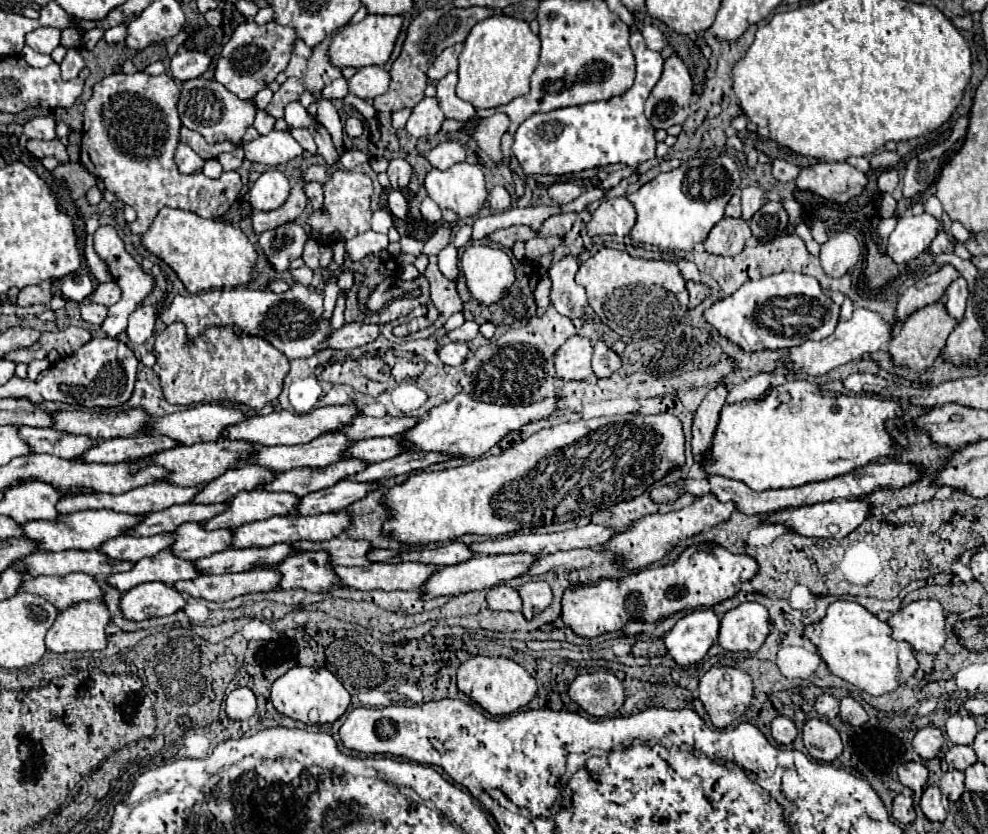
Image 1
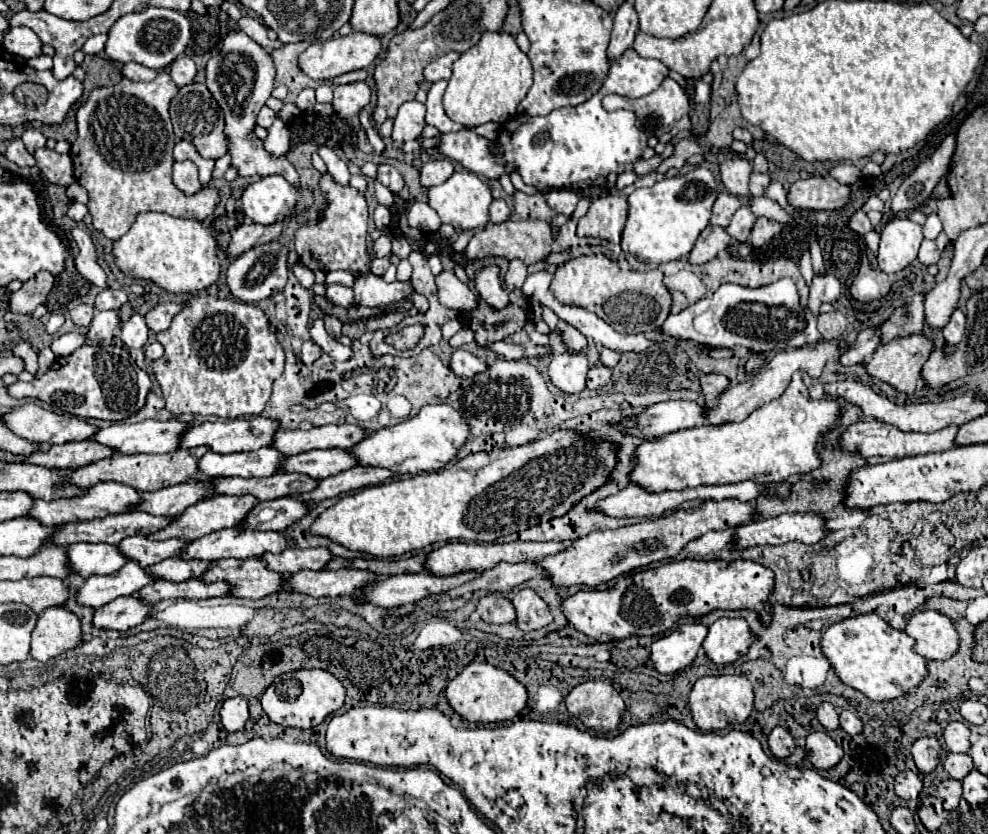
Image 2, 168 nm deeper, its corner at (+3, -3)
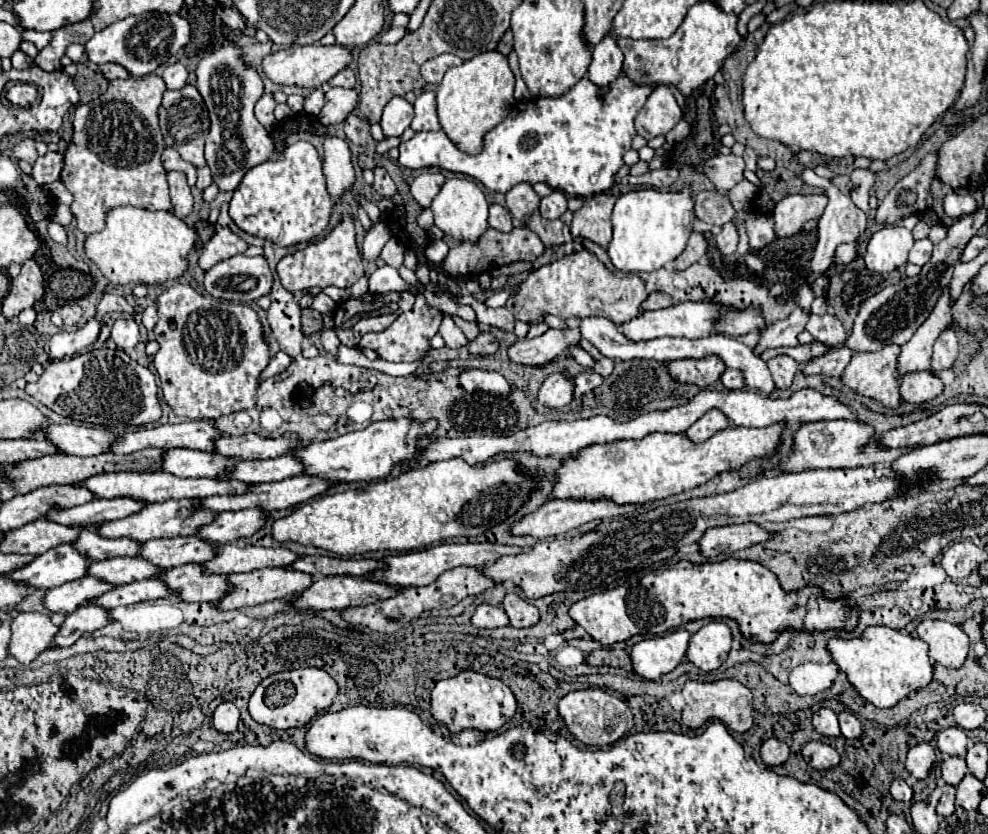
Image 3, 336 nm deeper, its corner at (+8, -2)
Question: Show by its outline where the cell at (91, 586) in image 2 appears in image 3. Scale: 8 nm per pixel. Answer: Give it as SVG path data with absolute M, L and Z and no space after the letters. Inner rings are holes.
M88 576L88 578L66 582L64 586L58 586L56 590L48 590L44 604L52 612L72 614L80 606L92 602L100 594L106 594L108 590L114 590L114 588L116 588L114 584L110 584L110 582L102 580L102 578Z

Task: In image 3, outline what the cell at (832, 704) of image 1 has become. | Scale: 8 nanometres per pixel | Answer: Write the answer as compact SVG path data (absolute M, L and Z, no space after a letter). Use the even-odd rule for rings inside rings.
M820 708L818 712L814 712L812 724L824 736L838 736L840 734L838 718L836 718L836 714L830 708Z

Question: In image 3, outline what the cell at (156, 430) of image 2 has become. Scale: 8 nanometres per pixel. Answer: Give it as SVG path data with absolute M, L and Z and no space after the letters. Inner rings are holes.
M52 424L48 426L48 430L44 430L44 436L52 440L64 454L74 456L98 456L110 452L116 440L120 438L118 434L104 428L86 428L76 424Z

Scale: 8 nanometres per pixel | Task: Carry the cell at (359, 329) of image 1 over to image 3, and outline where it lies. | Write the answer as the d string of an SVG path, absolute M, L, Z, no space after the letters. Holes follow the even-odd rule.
M278 352L278 354L274 354L272 362L268 364L268 370L264 370L264 374L260 376L260 380L264 380L264 378L270 378L270 376L276 376L276 374L284 372L292 362L294 362L294 358L292 358L292 356L288 356L286 352Z

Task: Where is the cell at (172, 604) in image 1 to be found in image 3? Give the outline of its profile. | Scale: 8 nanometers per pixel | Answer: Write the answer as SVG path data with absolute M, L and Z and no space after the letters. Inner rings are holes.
M96 604L80 606L76 612L68 614L64 624L60 626L60 632L54 638L56 646L70 646L80 636L84 636L88 632L94 632L94 630L100 630L108 622L110 622L110 614L102 606L96 606Z

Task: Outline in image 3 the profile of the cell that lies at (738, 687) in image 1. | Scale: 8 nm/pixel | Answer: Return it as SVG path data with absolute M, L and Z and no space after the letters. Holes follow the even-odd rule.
M724 678L718 682L686 682L682 688L686 708L682 710L682 722L688 728L700 728L710 720L720 720L726 728L734 732L746 732L752 726L752 694L750 690L734 678Z

